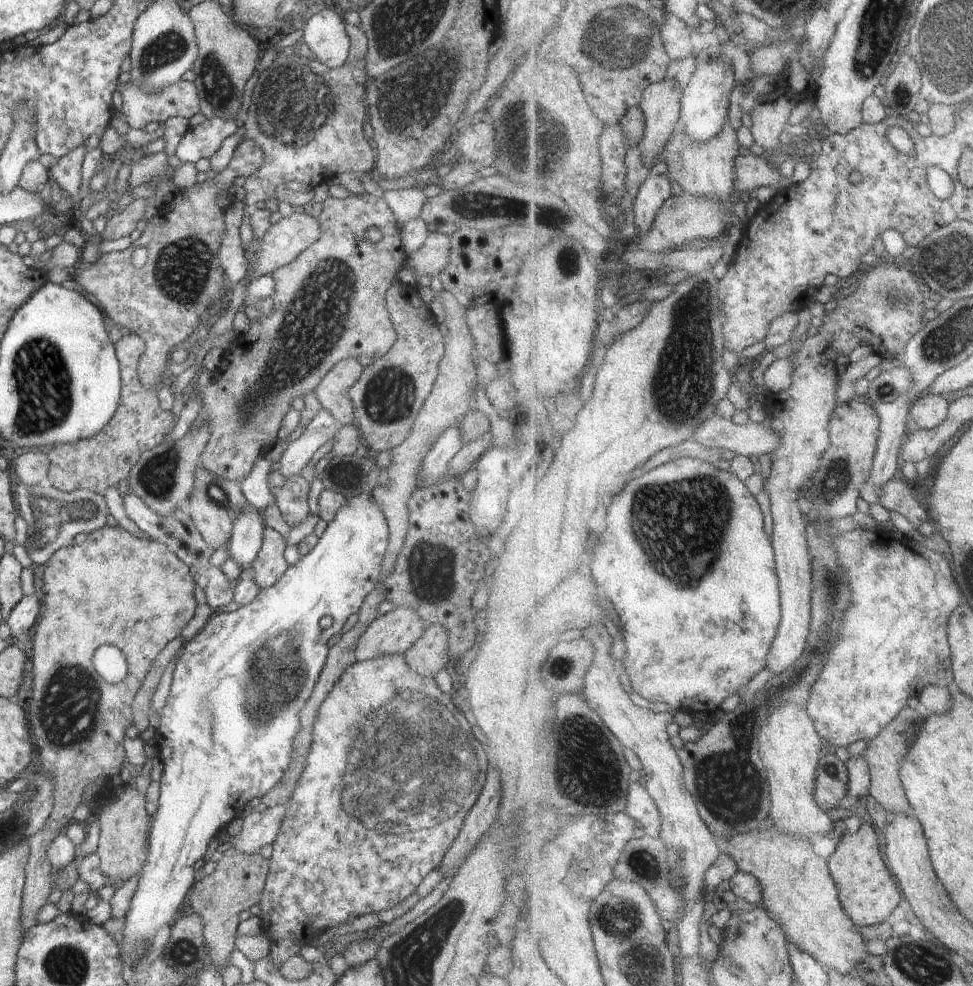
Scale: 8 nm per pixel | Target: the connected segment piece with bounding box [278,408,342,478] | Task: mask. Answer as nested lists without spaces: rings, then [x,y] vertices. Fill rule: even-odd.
[[[322,408],[305,427],[300,438],[289,440],[280,449],[283,454],[278,461],[278,472],[284,478],[301,474],[316,450],[333,438],[341,426],[326,408]]]

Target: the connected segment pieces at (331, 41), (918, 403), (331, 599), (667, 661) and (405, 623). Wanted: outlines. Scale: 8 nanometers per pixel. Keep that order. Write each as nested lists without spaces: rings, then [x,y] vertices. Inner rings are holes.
[[[318,8],[307,14],[302,23],[302,40],[310,49],[315,59],[328,68],[336,70],[344,66],[348,56],[350,56],[350,38],[344,30],[345,20],[334,10]]]
[[[927,392],[922,394],[911,406],[909,418],[916,421],[921,429],[932,430],[948,420],[951,403],[942,396]]]
[[[362,492],[362,494],[350,495],[350,498],[346,500],[346,504],[342,508],[338,508],[335,512],[335,517],[332,522],[329,522],[325,532],[319,541],[308,554],[300,557],[299,561],[294,565],[289,565],[288,570],[284,572],[278,582],[261,590],[258,596],[247,604],[241,606],[238,610],[233,612],[215,611],[215,613],[209,618],[209,621],[197,632],[196,636],[192,640],[185,643],[183,650],[180,652],[175,668],[173,671],[173,678],[168,694],[166,705],[160,711],[159,726],[155,728],[156,734],[156,747],[157,753],[159,753],[159,759],[164,764],[160,785],[160,796],[158,800],[158,808],[156,812],[151,815],[151,827],[149,830],[148,839],[148,856],[146,862],[144,862],[142,874],[138,880],[138,889],[136,894],[132,898],[130,904],[130,910],[126,912],[124,920],[124,944],[122,944],[122,956],[130,966],[144,956],[144,952],[152,946],[154,940],[156,940],[156,934],[162,926],[166,926],[170,920],[175,918],[176,912],[178,912],[182,903],[187,901],[188,894],[191,892],[194,882],[194,864],[200,860],[200,858],[207,858],[209,856],[208,842],[225,830],[229,822],[234,818],[241,817],[246,810],[247,803],[253,798],[262,798],[271,788],[274,788],[286,768],[289,767],[292,755],[294,752],[294,738],[298,736],[298,730],[300,730],[300,718],[298,714],[302,712],[302,708],[306,706],[310,694],[314,692],[314,686],[318,682],[318,676],[324,668],[326,657],[329,651],[327,646],[328,639],[338,634],[350,614],[358,612],[358,609],[364,604],[364,599],[370,595],[370,592],[374,590],[375,584],[378,582],[382,572],[382,561],[386,550],[388,550],[388,524],[386,524],[386,516],[382,514],[382,508],[374,502],[372,494],[370,492]],[[328,616],[332,618],[332,624],[328,628],[320,627],[320,620]]]
[[[682,458],[682,460],[676,460],[676,462],[664,464],[656,470],[652,470],[652,472],[648,472],[646,476],[630,482],[628,488],[620,496],[616,496],[614,504],[610,506],[610,512],[614,512],[614,524],[610,524],[610,528],[606,532],[606,544],[598,550],[598,560],[594,564],[594,572],[598,576],[598,582],[608,590],[610,598],[616,602],[618,612],[622,616],[622,622],[626,626],[626,638],[628,638],[626,666],[628,668],[623,669],[630,676],[633,690],[653,704],[657,705],[664,702],[669,704],[672,709],[707,716],[721,711],[724,700],[734,694],[748,696],[749,684],[752,678],[758,676],[766,666],[769,666],[770,651],[778,638],[783,617],[782,600],[780,600],[782,598],[782,594],[780,594],[781,578],[777,571],[777,553],[774,546],[772,546],[772,538],[764,530],[764,514],[762,514],[762,508],[758,504],[756,495],[751,494],[750,488],[732,470],[717,469],[715,463],[705,460],[692,460],[692,458],[684,460]],[[668,578],[672,578],[678,584],[676,586],[678,590],[666,588]]]
[[[394,608],[376,617],[356,642],[356,661],[372,660],[386,654],[403,655],[425,630],[422,616],[414,608]]]

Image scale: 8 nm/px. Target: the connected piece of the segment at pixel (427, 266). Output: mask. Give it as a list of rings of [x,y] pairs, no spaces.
[[[429,232],[425,242],[420,248],[407,254],[407,262],[403,268],[410,269],[417,276],[438,276],[446,264],[448,264],[448,252],[450,250],[449,236],[444,236],[438,232]]]

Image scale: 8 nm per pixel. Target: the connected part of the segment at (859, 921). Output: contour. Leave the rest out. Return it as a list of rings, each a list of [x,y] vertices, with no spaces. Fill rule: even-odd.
[[[869,820],[864,821],[860,832],[845,834],[837,851],[831,856],[829,866],[838,888],[841,889],[843,907],[860,928],[886,922],[896,906],[900,906],[902,894],[896,888],[892,869],[886,866],[882,858],[876,826]]]

